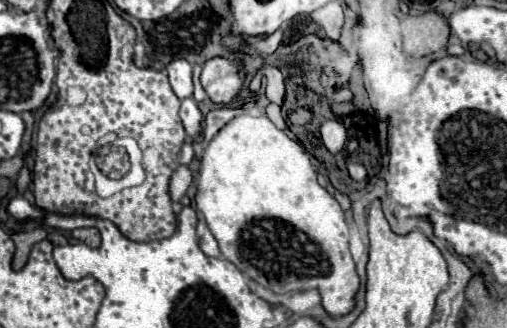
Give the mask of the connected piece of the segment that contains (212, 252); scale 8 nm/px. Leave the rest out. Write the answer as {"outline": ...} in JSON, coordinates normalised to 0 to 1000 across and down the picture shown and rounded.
{"outline":[[[400,668],[389,680],[389,723],[393,723],[396,765],[400,765],[408,784],[432,784],[428,729],[420,723],[420,710],[412,704],[412,692],[408,692],[408,680],[404,680]]]}

